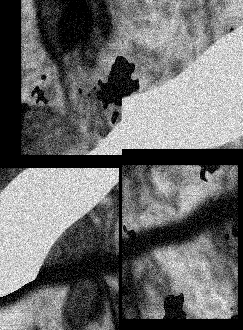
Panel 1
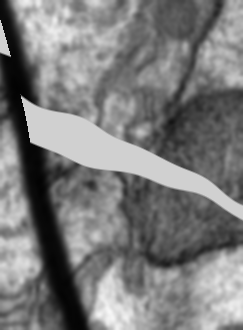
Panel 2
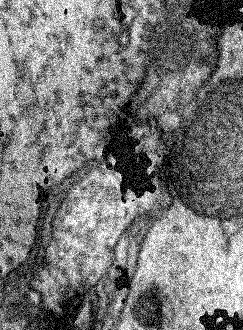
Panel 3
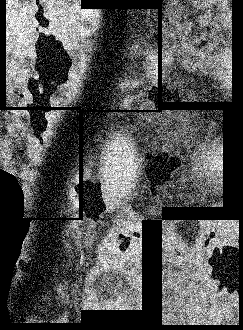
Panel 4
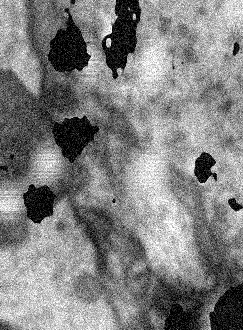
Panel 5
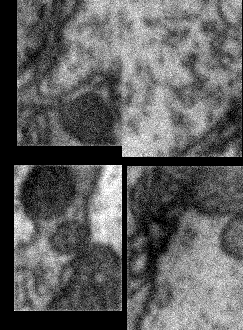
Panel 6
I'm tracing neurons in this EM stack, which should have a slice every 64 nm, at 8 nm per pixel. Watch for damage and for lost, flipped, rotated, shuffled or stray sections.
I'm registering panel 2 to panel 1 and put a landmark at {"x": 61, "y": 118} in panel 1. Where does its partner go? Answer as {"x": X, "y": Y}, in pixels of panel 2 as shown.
{"x": 185, "y": 110}

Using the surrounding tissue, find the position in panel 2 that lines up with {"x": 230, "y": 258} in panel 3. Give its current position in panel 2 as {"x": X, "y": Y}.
{"x": 190, "y": 302}

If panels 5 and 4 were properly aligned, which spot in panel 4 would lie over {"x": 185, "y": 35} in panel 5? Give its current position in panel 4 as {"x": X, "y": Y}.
{"x": 83, "y": 29}

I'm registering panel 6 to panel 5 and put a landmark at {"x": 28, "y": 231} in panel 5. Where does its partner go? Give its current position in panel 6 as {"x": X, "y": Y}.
{"x": 224, "y": 240}

